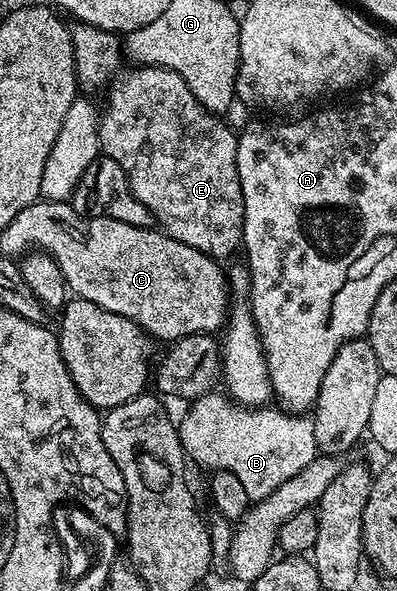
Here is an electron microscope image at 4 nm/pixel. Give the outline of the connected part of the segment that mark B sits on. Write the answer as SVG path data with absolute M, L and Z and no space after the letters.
M219 390L205 393L201 398L190 401L183 424L178 425L179 441L184 453L191 456L206 470L229 470L245 486L245 494L253 501L269 498L283 482L288 482L295 474L309 466L319 452L315 437L315 421L307 414L288 414L278 406L248 406L238 404L230 396Z

